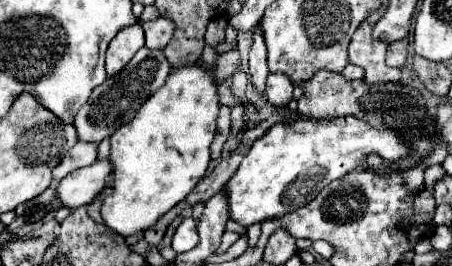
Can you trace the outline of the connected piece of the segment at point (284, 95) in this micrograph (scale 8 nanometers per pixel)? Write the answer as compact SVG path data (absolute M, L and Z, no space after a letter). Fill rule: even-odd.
M271 73L267 77L267 101L275 107L285 107L291 99L293 99L293 83L291 79L287 79L287 75L283 73Z

